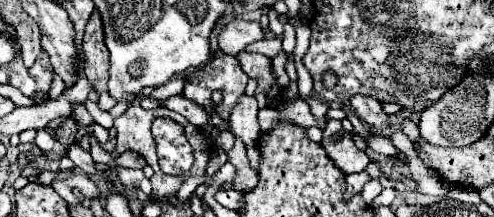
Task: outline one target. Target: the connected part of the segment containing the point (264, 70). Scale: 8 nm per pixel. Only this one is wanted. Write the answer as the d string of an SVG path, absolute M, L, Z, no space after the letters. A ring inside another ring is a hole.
M244 51L244 53L238 53L236 59L238 59L242 71L248 77L256 79L260 91L266 93L272 87L274 77L272 77L272 61L270 61L270 57L262 55L262 53L248 53L248 51Z

